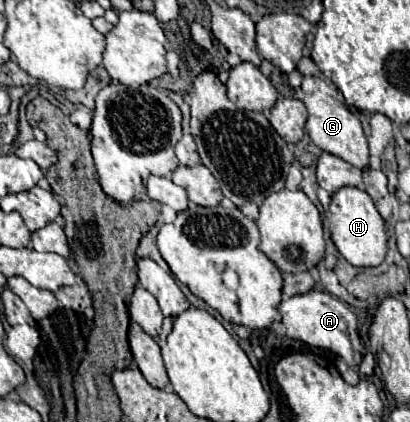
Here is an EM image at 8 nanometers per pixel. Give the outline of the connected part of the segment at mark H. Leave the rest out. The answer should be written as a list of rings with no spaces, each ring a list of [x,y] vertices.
[[[341,188],[331,196],[331,206],[327,208],[327,218],[329,218],[329,230],[331,230],[331,240],[335,242],[337,250],[341,256],[353,264],[353,266],[379,266],[385,260],[387,254],[387,232],[385,232],[385,220],[377,212],[373,200],[369,194],[361,188]]]

